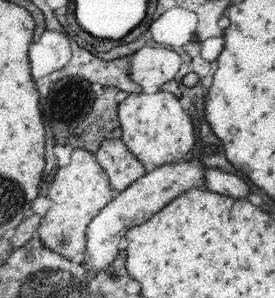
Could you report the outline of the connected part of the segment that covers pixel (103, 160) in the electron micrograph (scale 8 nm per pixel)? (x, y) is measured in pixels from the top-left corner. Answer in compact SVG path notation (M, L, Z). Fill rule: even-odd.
M105 140L93 154L97 164L103 168L113 196L123 192L131 182L145 176L145 166L127 150L123 140Z

